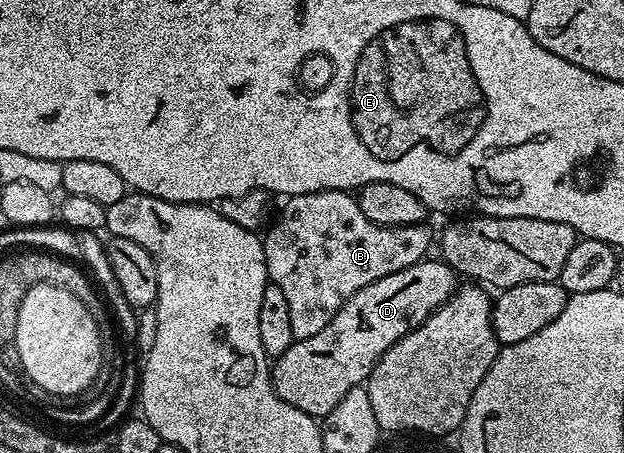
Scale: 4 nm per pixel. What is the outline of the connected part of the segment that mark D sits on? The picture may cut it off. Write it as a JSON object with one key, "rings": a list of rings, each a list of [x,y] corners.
{"rings":[[[424,260],[409,268],[401,268],[401,272],[393,272],[389,276],[381,276],[381,280],[373,280],[373,284],[365,284],[353,296],[345,300],[345,304],[317,336],[300,338],[292,342],[290,348],[280,358],[274,359],[271,366],[271,387],[289,404],[301,408],[301,412],[311,415],[316,420],[326,419],[333,408],[343,399],[349,388],[366,383],[371,369],[379,362],[380,356],[397,340],[401,340],[410,330],[415,330],[434,312],[441,303],[451,297],[457,286],[457,275],[451,265],[442,260]]]}

